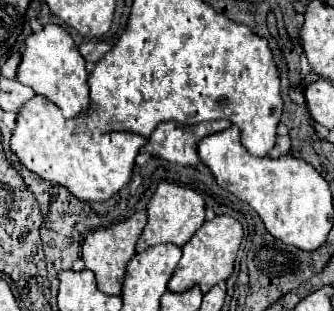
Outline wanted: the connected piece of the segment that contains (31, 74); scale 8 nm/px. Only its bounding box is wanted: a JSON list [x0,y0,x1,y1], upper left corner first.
[18,23,90,119]

